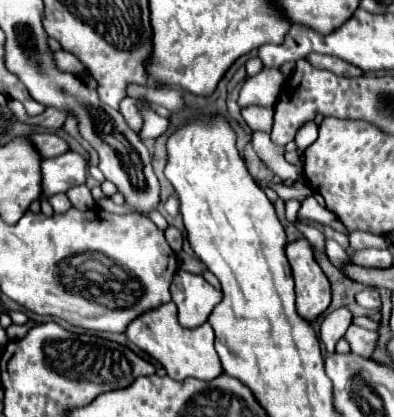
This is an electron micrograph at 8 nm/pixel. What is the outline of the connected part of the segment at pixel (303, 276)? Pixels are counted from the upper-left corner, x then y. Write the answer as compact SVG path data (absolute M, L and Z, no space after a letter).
M306 238L288 244L286 254L296 282L296 310L302 318L314 320L332 302L330 280L318 266Z

